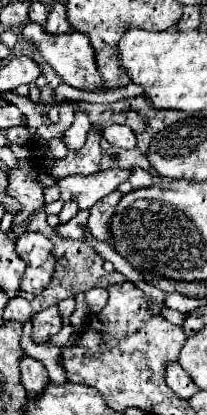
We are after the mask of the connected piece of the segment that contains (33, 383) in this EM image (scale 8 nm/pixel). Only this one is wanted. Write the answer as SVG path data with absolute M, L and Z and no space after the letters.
M24 355L20 359L20 371L22 371L22 383L28 391L28 395L38 395L46 387L48 371L38 359L32 359L30 355Z

